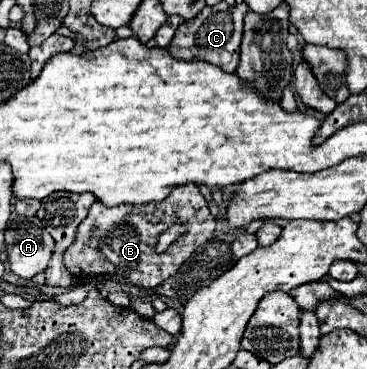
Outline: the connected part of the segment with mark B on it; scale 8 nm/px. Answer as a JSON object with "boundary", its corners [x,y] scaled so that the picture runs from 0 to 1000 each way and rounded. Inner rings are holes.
{"boundary":[[[523,496],[480,507],[441,550],[289,561],[262,545],[245,561],[240,588],[213,610],[202,659],[174,680],[174,718],[202,751],[327,745],[360,772],[420,783],[458,751],[480,745],[529,675],[578,642],[583,621],[589,599],[572,583],[545,512]],[[474,610],[501,610],[507,637],[490,637],[447,691],[431,691],[431,680],[420,680],[431,637]]]}

